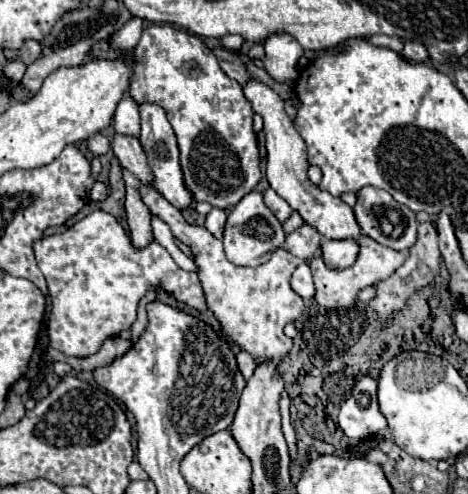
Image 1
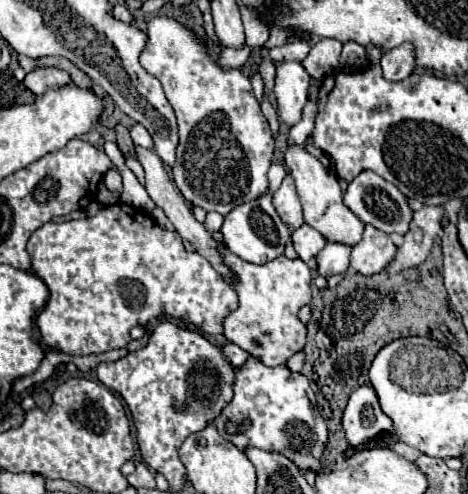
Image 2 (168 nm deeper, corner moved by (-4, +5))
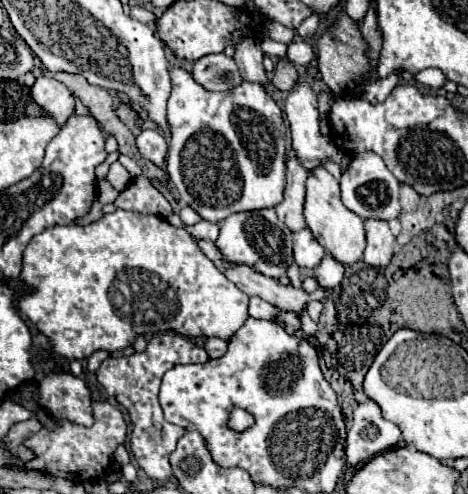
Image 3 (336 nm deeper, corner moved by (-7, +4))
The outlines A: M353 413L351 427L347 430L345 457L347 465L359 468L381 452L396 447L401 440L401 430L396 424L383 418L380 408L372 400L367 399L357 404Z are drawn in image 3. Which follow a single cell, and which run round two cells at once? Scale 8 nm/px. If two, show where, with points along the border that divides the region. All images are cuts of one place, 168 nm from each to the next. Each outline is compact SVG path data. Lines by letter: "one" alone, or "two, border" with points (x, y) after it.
A: one

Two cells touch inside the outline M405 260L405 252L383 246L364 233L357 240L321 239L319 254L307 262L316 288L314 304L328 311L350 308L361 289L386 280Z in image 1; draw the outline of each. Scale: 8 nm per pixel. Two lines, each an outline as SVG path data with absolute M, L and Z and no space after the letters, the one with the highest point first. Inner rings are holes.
M362 233L357 241L359 253L355 262L349 268L344 268L343 270L328 268L320 254L315 255L314 258L307 262L316 288L314 297L316 306L328 309L328 311L354 306L358 301L357 295L361 289L386 280L406 260L405 252L383 246L370 236L367 236L367 234Z
M321 239L319 254L328 268L343 270L355 262L359 253L357 240L326 240Z

